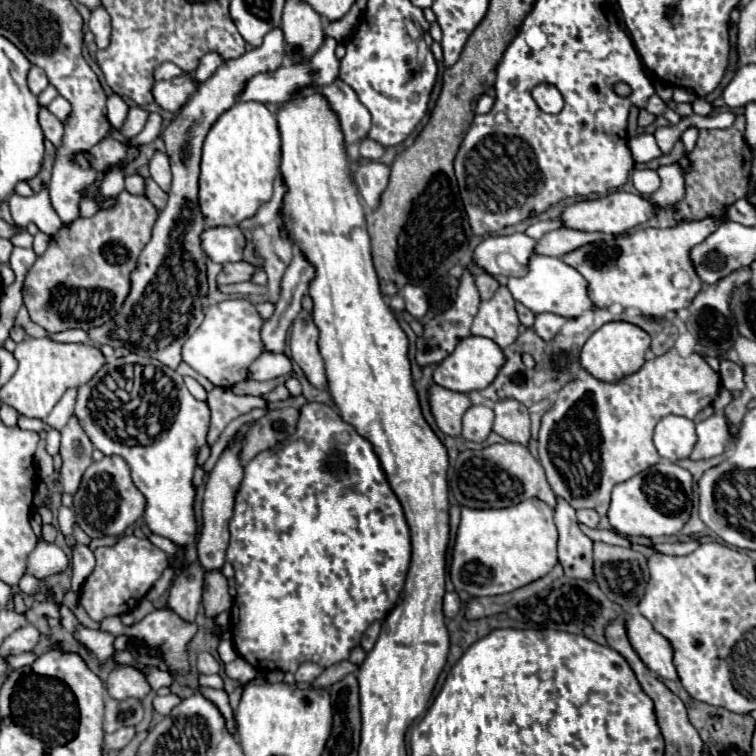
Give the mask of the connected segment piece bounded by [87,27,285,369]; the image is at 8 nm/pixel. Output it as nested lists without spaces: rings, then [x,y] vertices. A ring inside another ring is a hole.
[[[275,27],[263,39],[261,47],[255,47],[233,61],[225,61],[213,77],[203,81],[193,97],[181,107],[179,115],[163,131],[167,147],[173,183],[169,201],[159,213],[151,241],[145,245],[137,259],[137,267],[131,271],[131,291],[117,311],[117,315],[101,327],[87,331],[91,345],[125,347],[141,357],[153,357],[163,365],[177,369],[181,363],[181,347],[191,333],[201,325],[203,299],[207,297],[207,255],[201,249],[201,233],[205,231],[203,215],[199,209],[199,163],[203,141],[213,123],[231,109],[243,93],[247,81],[259,73],[279,69],[285,55],[283,31]],[[205,271],[205,279],[203,279]]]

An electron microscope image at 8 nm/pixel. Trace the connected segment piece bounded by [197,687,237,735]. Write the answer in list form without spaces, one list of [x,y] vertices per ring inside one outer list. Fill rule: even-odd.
[[[197,687],[197,691],[209,699],[211,703],[217,705],[217,709],[221,711],[221,715],[225,717],[225,727],[231,735],[235,735],[237,727],[235,727],[235,717],[233,717],[233,709],[229,705],[229,695],[225,693],[225,689],[211,689],[211,687]]]

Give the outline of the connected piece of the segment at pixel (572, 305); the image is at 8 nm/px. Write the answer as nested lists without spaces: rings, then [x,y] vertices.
[[[535,255],[533,261],[529,261],[529,273],[525,277],[511,277],[507,287],[513,295],[513,299],[523,303],[535,315],[555,313],[555,315],[561,315],[561,317],[567,317],[567,319],[575,319],[583,311],[595,309],[593,301],[589,299],[587,281],[581,277],[581,273],[577,273],[567,263],[563,263],[563,259],[559,259],[559,257]]]

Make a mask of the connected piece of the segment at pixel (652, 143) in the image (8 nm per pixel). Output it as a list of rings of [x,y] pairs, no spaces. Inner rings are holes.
[[[643,133],[643,135],[629,139],[629,149],[631,149],[635,163],[649,163],[649,161],[659,159],[663,155],[661,149],[657,147],[655,137],[649,133]]]

